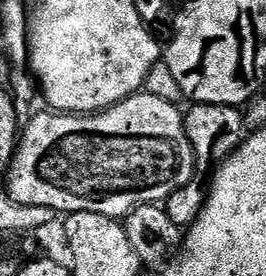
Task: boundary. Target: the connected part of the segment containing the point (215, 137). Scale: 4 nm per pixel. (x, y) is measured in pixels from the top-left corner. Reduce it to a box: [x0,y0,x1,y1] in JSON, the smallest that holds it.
[164,104,244,227]

